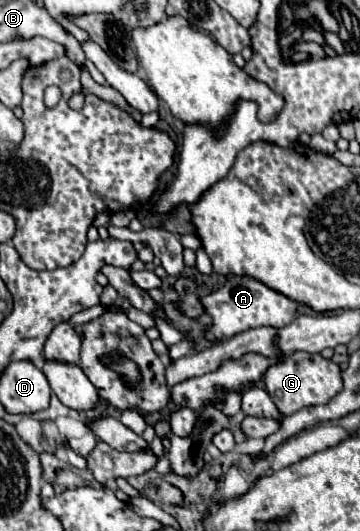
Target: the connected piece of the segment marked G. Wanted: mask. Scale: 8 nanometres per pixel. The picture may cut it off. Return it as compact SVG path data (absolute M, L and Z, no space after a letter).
M297 351L291 357L287 357L283 363L267 369L265 389L271 395L277 409L281 411L281 415L293 415L303 407L329 403L343 389L343 381L341 381L341 371L333 361L323 359L319 353Z

